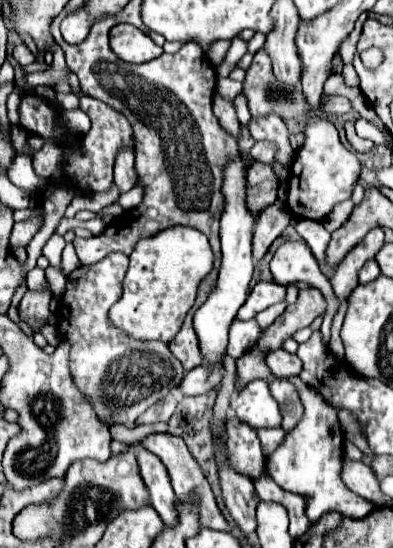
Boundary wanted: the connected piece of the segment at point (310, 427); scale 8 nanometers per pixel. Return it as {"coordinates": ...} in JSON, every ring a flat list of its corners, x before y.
{"coordinates":[[292,377,290,383,298,387,300,399,304,403,302,421,286,435,286,441,268,457,268,473,270,477,290,493,302,493,308,497,306,517,310,523,316,523,324,513,338,511,340,515,362,519,366,517,374,505,360,495,352,493,340,479,342,469,342,427,336,417,336,411,318,395,314,389,302,383,300,377]]}

